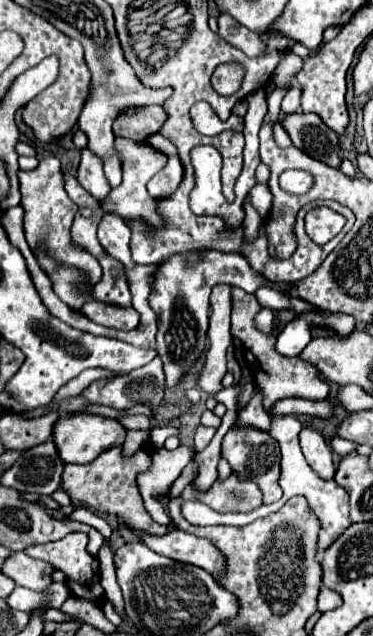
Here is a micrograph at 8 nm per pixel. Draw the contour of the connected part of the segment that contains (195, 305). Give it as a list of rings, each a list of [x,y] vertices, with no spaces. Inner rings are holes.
[[[203,249],[203,253],[179,253],[159,263],[155,269],[155,281],[151,285],[149,301],[151,309],[155,309],[157,315],[157,355],[163,361],[169,389],[177,385],[179,377],[205,349],[209,325],[209,293],[217,283],[229,283],[249,293],[255,293],[255,289],[263,283],[277,291],[293,289],[293,283],[265,281],[251,269],[245,257],[239,257],[239,253],[219,253],[217,249]]]

